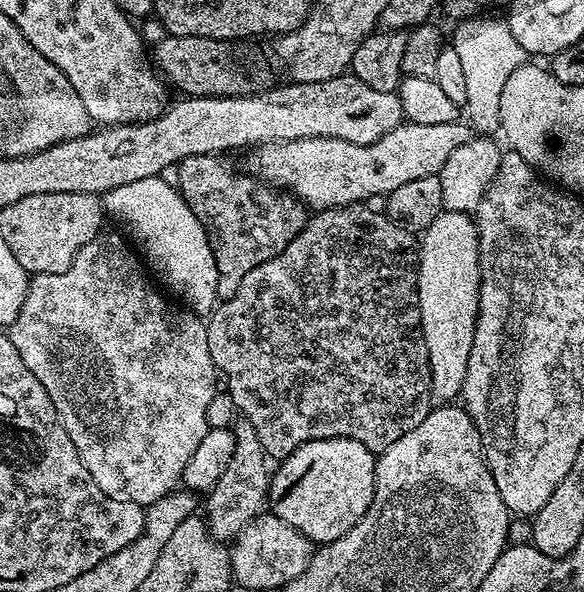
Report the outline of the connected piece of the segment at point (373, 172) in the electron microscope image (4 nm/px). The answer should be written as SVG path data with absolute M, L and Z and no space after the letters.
M456 121L449 125L417 125L402 122L397 129L385 133L376 143L355 145L353 141L341 141L337 137L305 137L290 139L284 143L260 143L250 148L246 170L263 183L282 189L299 200L300 203L315 211L330 207L344 207L350 203L363 203L375 196L387 196L397 185L417 181L417 177L438 175L449 160L449 155L458 146L465 145L473 137L473 131L466 122Z

